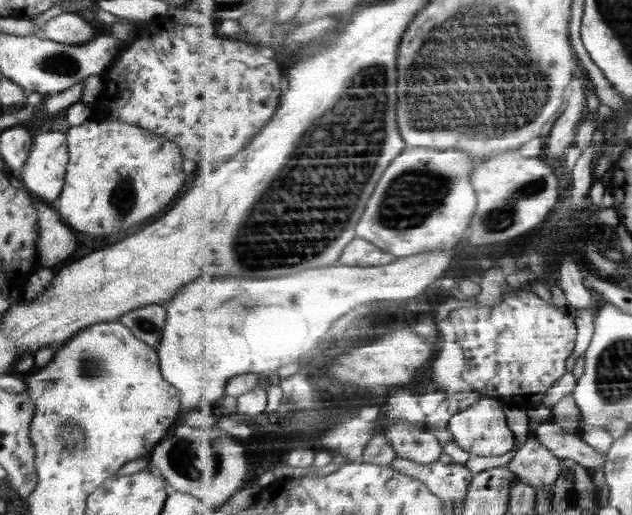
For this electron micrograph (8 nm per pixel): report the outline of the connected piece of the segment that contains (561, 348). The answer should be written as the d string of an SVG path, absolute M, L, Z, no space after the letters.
M509 292L503 295L501 302L495 306L469 305L457 309L449 315L455 324L457 340L461 342L467 357L464 378L473 384L482 394L489 396L513 396L513 394L548 394L549 390L567 374L567 360L576 349L579 328L576 320L567 315L537 292Z

